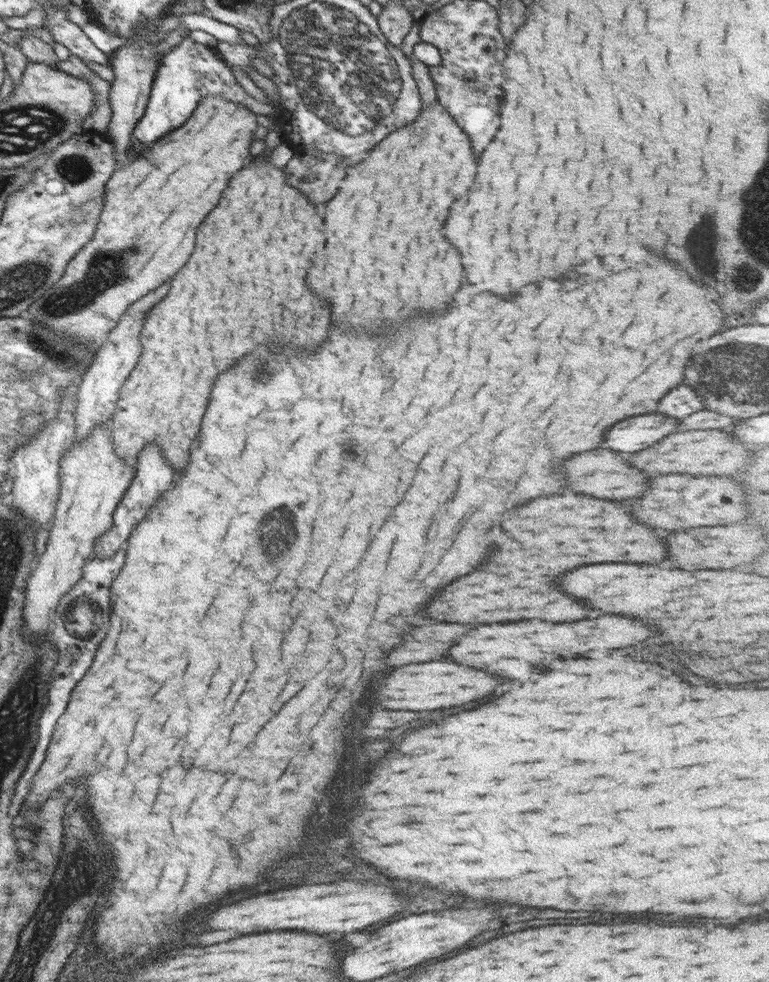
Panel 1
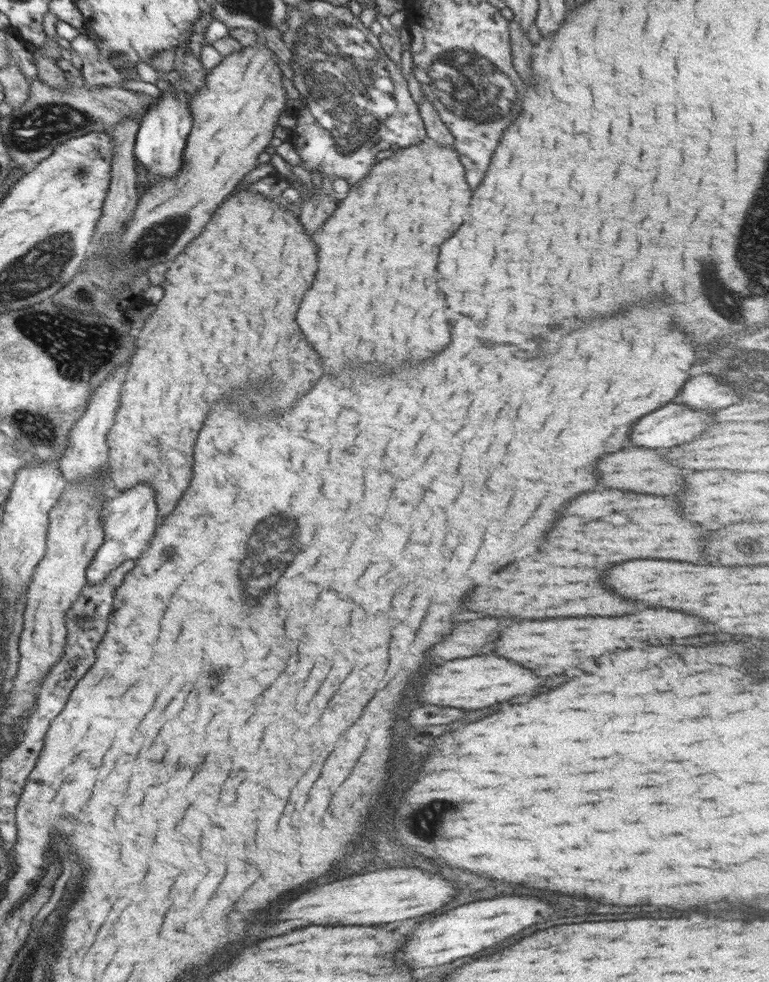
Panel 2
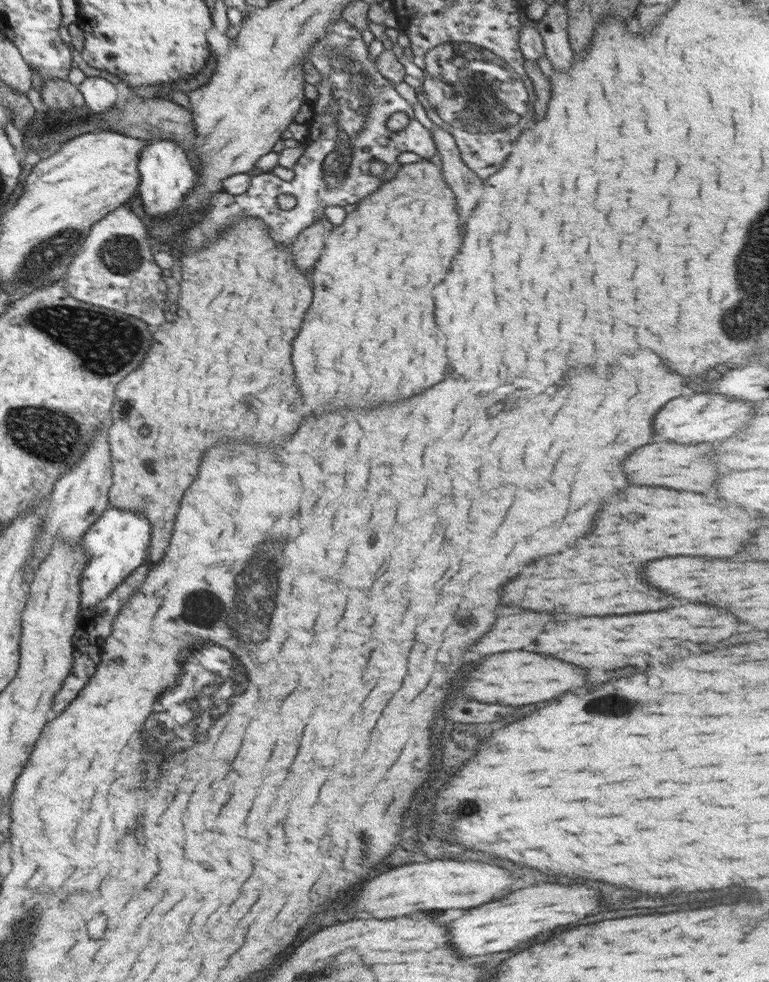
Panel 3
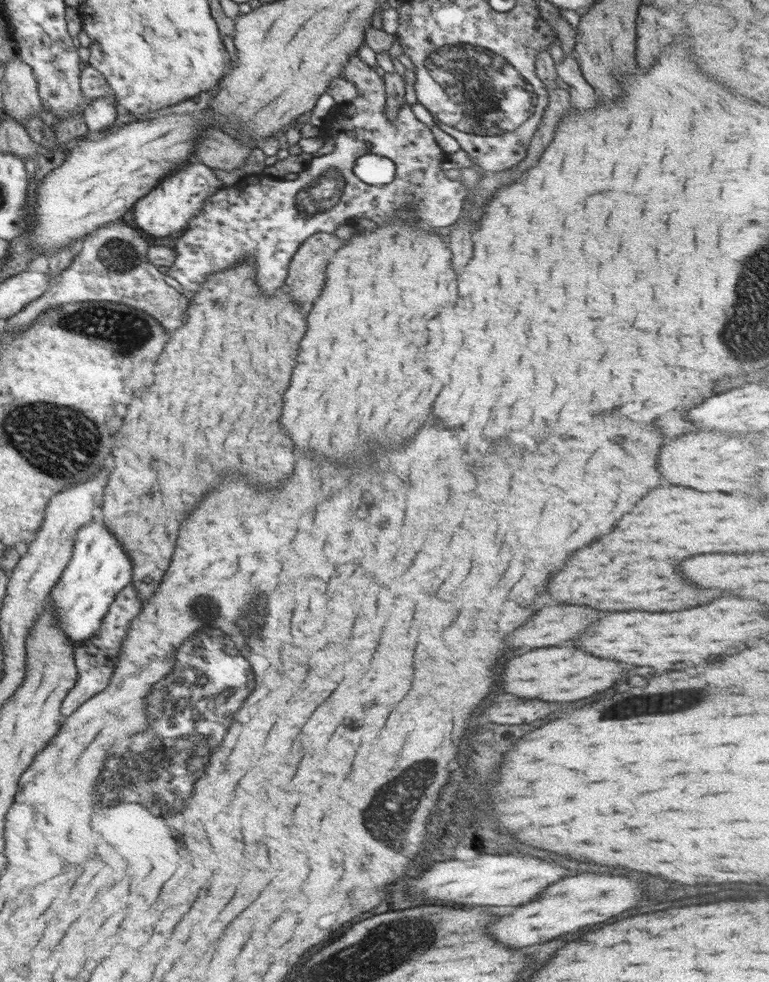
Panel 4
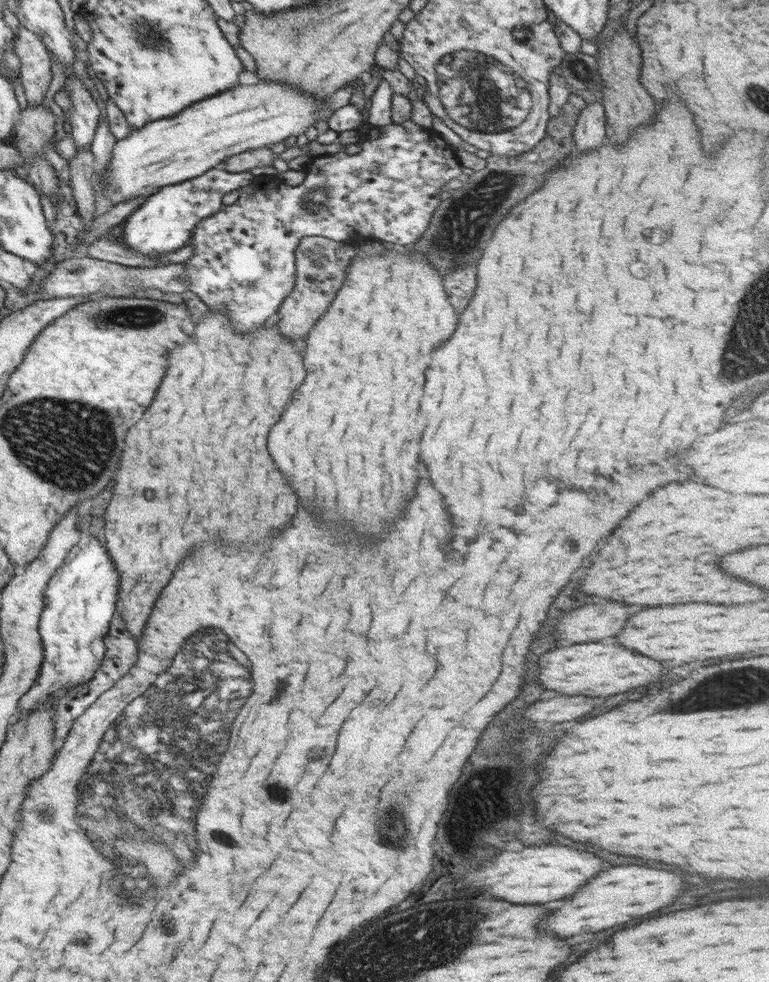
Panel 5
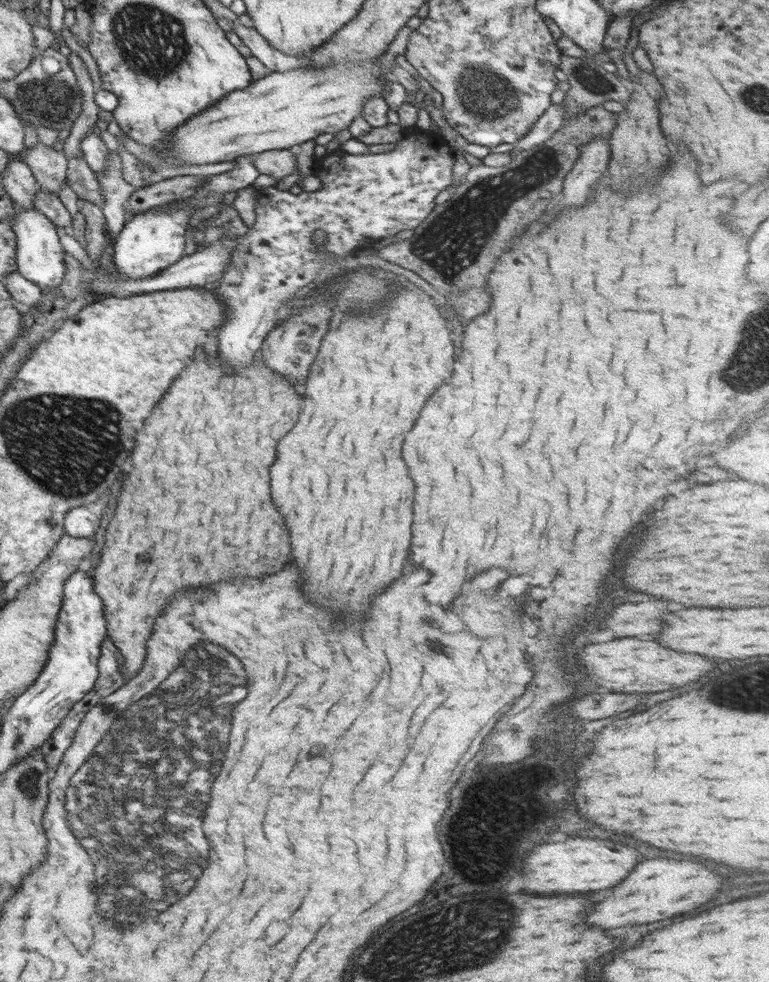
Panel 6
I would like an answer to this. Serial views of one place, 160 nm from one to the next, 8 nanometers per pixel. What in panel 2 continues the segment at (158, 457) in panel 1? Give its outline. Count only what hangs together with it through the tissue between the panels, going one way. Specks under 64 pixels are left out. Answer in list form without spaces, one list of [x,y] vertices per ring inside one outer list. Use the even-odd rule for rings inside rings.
[[[142,482],[130,490],[112,494],[108,500],[104,501],[101,516],[104,542],[96,551],[86,571],[87,582],[93,585],[102,582],[111,570],[122,565],[124,561],[136,560],[140,558],[140,555],[146,553],[145,550],[148,548],[150,538],[156,530],[156,524],[160,522],[154,490]]]

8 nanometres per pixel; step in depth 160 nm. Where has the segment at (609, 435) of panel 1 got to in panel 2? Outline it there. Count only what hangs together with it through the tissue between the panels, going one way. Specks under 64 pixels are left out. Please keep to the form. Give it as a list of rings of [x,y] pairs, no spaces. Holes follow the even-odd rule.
[[[668,404],[640,418],[630,432],[630,440],[644,448],[670,448],[699,437],[712,424],[712,418],[711,412],[708,416],[706,410],[692,410],[685,404]]]

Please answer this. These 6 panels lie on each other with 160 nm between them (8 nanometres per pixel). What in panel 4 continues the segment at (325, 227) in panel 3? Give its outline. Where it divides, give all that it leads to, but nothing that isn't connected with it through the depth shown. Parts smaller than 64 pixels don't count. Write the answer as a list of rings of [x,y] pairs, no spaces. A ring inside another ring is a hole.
[[[317,233],[300,245],[288,267],[286,284],[296,302],[314,302],[320,296],[326,264],[336,248],[344,244],[334,233]]]

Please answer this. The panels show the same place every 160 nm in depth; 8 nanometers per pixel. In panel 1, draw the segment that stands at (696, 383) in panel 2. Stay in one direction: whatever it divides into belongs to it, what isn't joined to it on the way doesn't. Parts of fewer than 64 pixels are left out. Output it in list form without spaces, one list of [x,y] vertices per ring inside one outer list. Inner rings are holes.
[[[678,386],[658,402],[658,408],[654,412],[682,420],[684,417],[704,409],[705,404],[699,394],[688,386]]]

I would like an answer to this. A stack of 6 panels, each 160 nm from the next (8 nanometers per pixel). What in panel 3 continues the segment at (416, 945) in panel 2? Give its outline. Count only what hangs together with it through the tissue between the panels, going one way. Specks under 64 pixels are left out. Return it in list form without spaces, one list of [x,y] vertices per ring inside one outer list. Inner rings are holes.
[[[540,884],[540,886],[516,890],[502,900],[488,902],[468,910],[462,918],[452,920],[448,924],[448,934],[450,934],[452,946],[462,958],[484,956],[484,954],[512,950],[520,944],[532,942],[536,936],[542,936],[542,934],[516,934],[516,932],[548,932],[548,930],[578,922],[588,914],[596,914],[598,906],[600,906],[600,896],[588,886]],[[516,914],[518,914],[518,920],[516,920]]]

